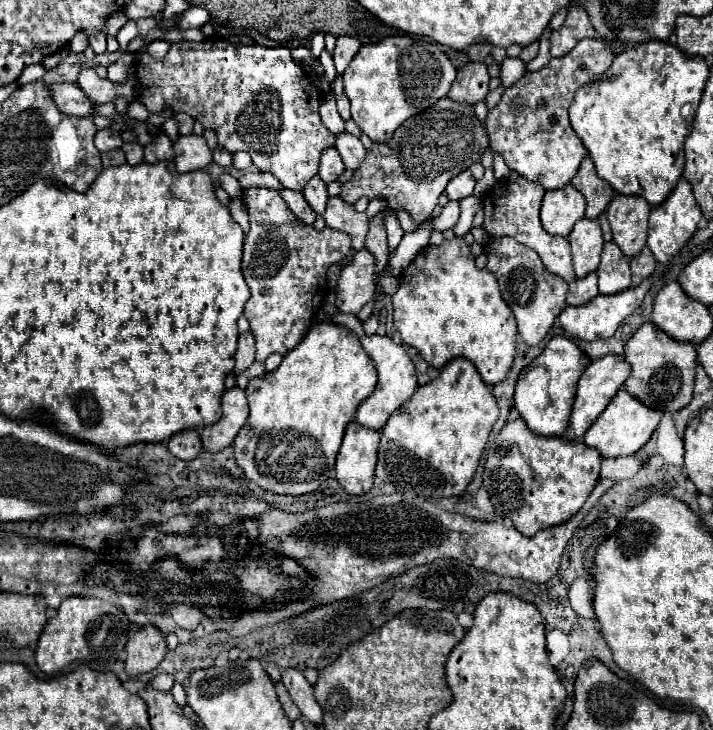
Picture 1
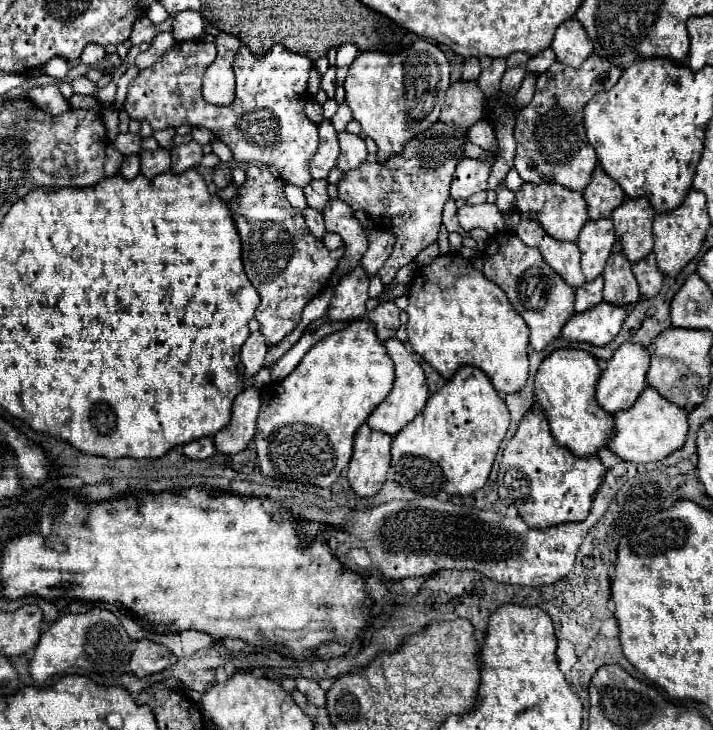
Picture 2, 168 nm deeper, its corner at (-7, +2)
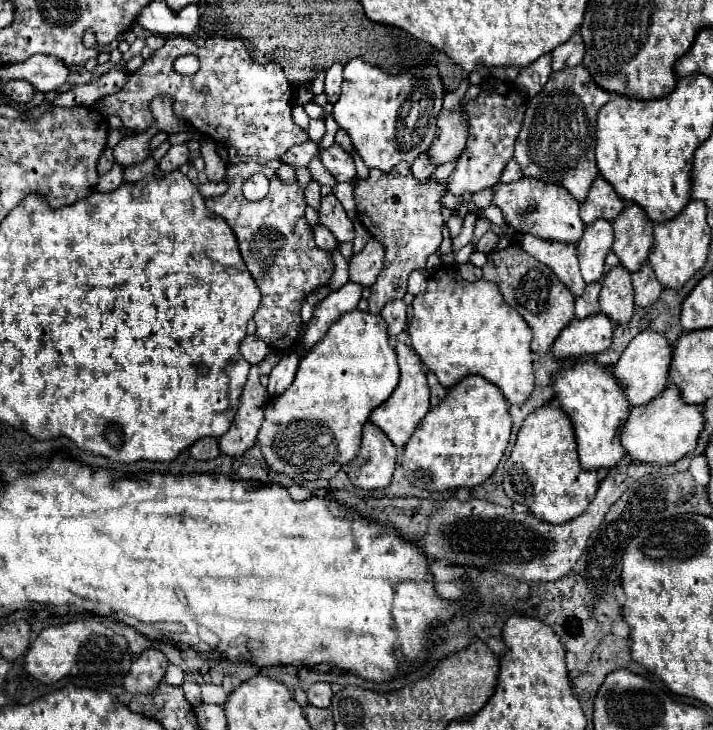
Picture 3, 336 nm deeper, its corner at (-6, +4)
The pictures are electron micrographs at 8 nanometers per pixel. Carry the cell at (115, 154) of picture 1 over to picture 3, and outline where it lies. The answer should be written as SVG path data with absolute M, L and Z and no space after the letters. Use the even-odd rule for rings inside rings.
M106 148L100 156L100 162L98 162L98 172L100 174L106 174L114 164L114 154L112 154L112 148Z

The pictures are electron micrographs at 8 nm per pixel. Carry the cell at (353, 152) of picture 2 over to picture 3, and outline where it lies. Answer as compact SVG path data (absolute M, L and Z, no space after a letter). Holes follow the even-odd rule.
M334 144L326 150L322 150L320 160L324 168L338 180L338 182L350 182L356 178L356 166L352 160L352 154L346 152L340 144Z

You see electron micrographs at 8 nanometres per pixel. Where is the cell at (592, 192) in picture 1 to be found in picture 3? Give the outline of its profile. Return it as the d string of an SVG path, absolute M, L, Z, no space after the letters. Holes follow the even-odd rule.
M598 176L590 186L588 198L580 204L580 218L584 224L592 224L598 218L612 222L624 206L624 200L614 192L614 188L602 176Z

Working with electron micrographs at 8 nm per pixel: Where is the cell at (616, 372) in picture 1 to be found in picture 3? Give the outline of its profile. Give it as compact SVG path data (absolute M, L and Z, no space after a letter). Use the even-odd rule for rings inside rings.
M640 332L622 352L618 364L614 364L614 378L624 390L624 396L630 406L642 406L656 398L668 382L668 368L670 368L670 358L672 358L672 348L666 342L666 338L658 332Z

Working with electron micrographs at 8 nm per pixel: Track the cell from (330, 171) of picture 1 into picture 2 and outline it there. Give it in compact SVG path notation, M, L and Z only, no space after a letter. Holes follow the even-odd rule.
M323 120L323 124L319 126L319 148L317 148L317 152L315 152L315 156L311 158L311 164L309 164L311 176L315 180L327 178L327 174L335 166L337 158L339 158L337 132L333 130L329 120Z

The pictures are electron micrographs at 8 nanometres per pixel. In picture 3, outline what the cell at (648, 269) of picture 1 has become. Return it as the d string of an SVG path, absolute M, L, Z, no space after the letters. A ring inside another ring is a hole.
M648 262L642 264L640 270L632 272L632 284L634 284L634 302L636 306L642 306L642 308L656 302L662 292L662 284L656 280L652 266Z

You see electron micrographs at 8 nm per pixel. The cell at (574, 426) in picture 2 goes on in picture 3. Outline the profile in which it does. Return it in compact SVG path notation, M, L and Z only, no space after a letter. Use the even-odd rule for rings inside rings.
M588 360L574 364L568 370L556 372L552 386L556 392L556 400L560 402L562 410L568 414L574 426L574 438L582 468L600 470L616 466L626 454L620 444L620 430L622 430L622 420L626 420L630 410L616 378L596 362Z

